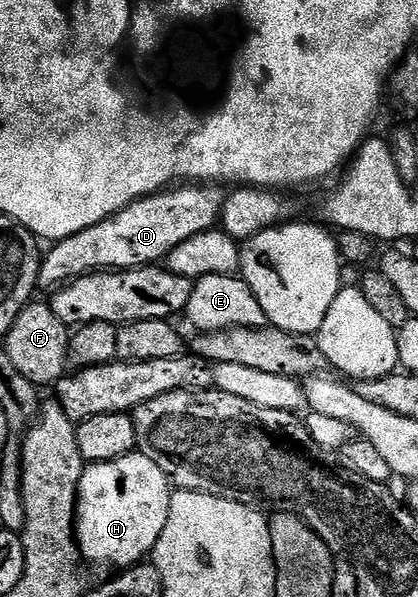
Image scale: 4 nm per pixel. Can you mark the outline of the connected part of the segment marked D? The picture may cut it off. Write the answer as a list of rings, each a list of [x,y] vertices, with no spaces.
[[[175,185],[133,201],[105,221],[81,229],[81,233],[73,233],[73,237],[58,240],[52,246],[55,248],[42,256],[39,287],[59,289],[68,281],[82,279],[100,269],[129,271],[162,264],[181,241],[189,241],[189,237],[197,237],[197,233],[216,230],[224,198],[224,188],[219,185]]]

